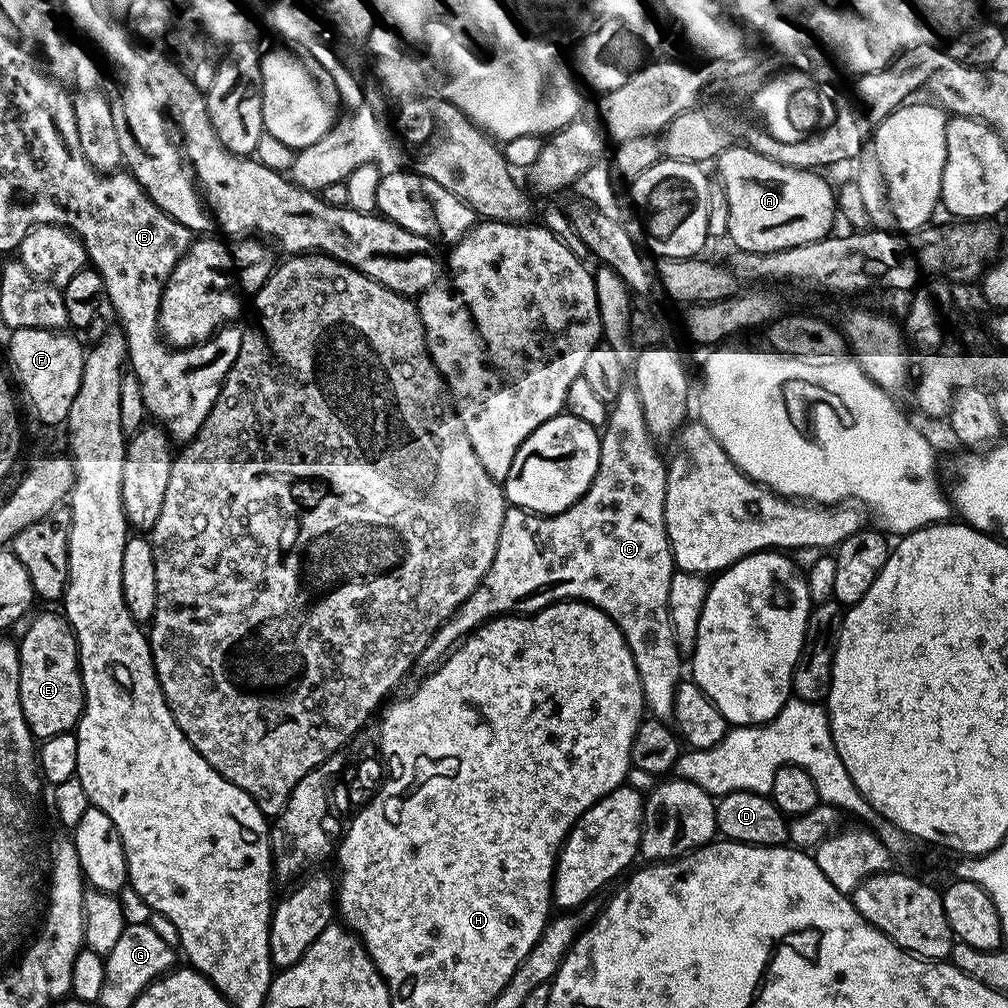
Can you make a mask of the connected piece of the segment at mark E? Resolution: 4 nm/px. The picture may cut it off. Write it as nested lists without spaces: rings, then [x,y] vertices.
[[[59,611],[44,612],[41,616],[33,615],[29,629],[19,637],[20,653],[20,701],[22,714],[33,737],[45,740],[54,734],[71,732],[80,723],[80,714],[84,711],[84,683],[80,677],[80,652],[76,649],[76,635],[72,627]]]

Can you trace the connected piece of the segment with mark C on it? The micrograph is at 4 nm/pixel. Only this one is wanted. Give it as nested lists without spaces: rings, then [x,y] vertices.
[[[625,383],[618,398],[609,407],[608,418],[600,432],[600,461],[594,474],[594,482],[574,506],[553,516],[539,516],[525,508],[509,507],[502,518],[502,534],[498,538],[498,550],[490,570],[482,582],[454,610],[454,614],[440,625],[440,629],[426,642],[426,650],[418,654],[414,668],[420,674],[427,674],[444,663],[449,652],[457,647],[476,629],[498,616],[512,613],[531,614],[565,600],[579,600],[593,604],[615,622],[620,633],[626,638],[626,646],[634,658],[638,678],[644,695],[644,707],[655,719],[671,721],[674,710],[674,694],[680,685],[680,659],[682,653],[676,645],[674,630],[668,613],[670,578],[674,571],[672,548],[664,525],[664,499],[668,470],[665,461],[656,453],[657,445],[646,430],[646,418],[642,418],[642,402],[636,393],[635,383]]]

